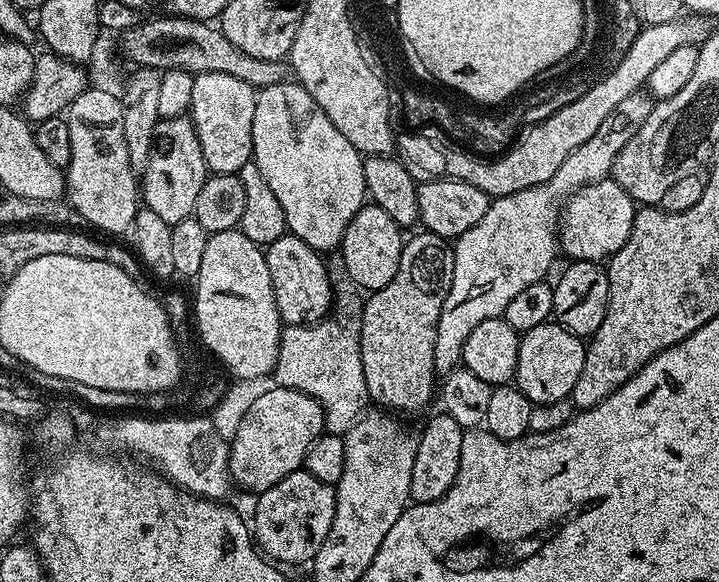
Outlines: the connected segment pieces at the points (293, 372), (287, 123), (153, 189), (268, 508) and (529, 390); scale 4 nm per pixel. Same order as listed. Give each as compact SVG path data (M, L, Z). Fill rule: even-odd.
M353 279L348 284L336 284L336 280L330 280L330 284L333 297L330 314L332 324L285 325L280 333L275 370L284 382L284 388L310 394L323 406L325 431L329 435L344 435L364 414L370 402L360 346L365 299Z
M294 80L269 85L257 91L254 106L254 130L252 131L252 160L258 166L266 186L278 198L282 206L285 229L291 235L302 238L321 254L332 254L339 249L340 239L346 234L346 226L366 203L366 182L364 181L365 157L326 118L326 114L314 102L309 92Z
M187 115L161 119L156 126L152 155L142 168L142 200L147 208L159 214L167 224L182 222L193 215L194 202L198 202L198 194L209 175L191 119Z
M301 470L282 478L282 482L259 493L255 500L256 513L250 516L250 528L259 551L265 557L281 565L307 565L318 550L322 550L322 542L326 542L326 534L330 534L334 522L336 490L333 485L318 482L314 474Z
M549 322L534 326L534 330L520 336L518 366L514 377L516 387L526 394L526 398L530 398L533 406L547 406L569 399L578 382L578 374L582 374L582 362L586 362L585 347L581 337L575 336L561 324Z

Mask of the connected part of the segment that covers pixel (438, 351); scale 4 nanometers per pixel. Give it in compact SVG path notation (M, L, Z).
M643 91L623 99L614 109L614 114L598 126L598 131L584 145L578 146L562 166L558 166L554 178L539 186L518 190L518 194L495 197L486 214L482 214L482 222L466 230L466 234L455 237L452 285L446 294L446 302L442 302L442 314L436 323L434 362L437 373L447 374L461 363L464 343L466 338L470 338L474 326L503 317L506 306L510 306L510 301L521 290L547 277L556 260L556 252L558 256L562 202L577 195L588 184L609 179L622 146L642 130L652 106L653 101Z

